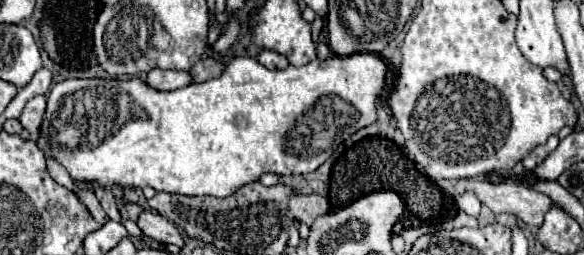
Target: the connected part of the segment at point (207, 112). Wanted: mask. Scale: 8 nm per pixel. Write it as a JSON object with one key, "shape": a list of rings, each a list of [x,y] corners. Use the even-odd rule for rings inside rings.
{"shape":[[[351,54],[351,56],[331,56],[327,60],[311,60],[305,66],[289,66],[285,70],[269,70],[263,64],[259,64],[255,58],[249,56],[241,56],[235,58],[225,74],[221,74],[219,78],[207,80],[207,82],[199,82],[199,84],[189,84],[185,88],[177,88],[171,92],[159,92],[155,88],[151,88],[145,80],[141,78],[133,78],[133,80],[109,80],[109,78],[73,78],[73,80],[63,80],[53,84],[49,96],[47,96],[47,110],[43,116],[43,124],[41,124],[41,134],[37,138],[37,146],[45,152],[47,158],[57,160],[61,166],[65,166],[65,170],[71,174],[71,178],[75,182],[99,182],[101,186],[121,186],[121,188],[145,188],[151,186],[155,190],[163,190],[163,192],[171,192],[171,194],[187,194],[187,196],[219,196],[225,198],[229,194],[233,194],[239,186],[247,184],[247,182],[255,182],[259,180],[261,174],[271,172],[271,174],[309,174],[315,172],[333,152],[339,144],[343,144],[343,140],[347,140],[353,132],[373,124],[377,120],[377,98],[381,96],[383,88],[385,88],[385,74],[387,74],[387,66],[385,62],[377,56],[377,54]],[[107,90],[121,90],[115,100],[113,100],[113,120],[109,122],[109,134],[107,134]]]}

